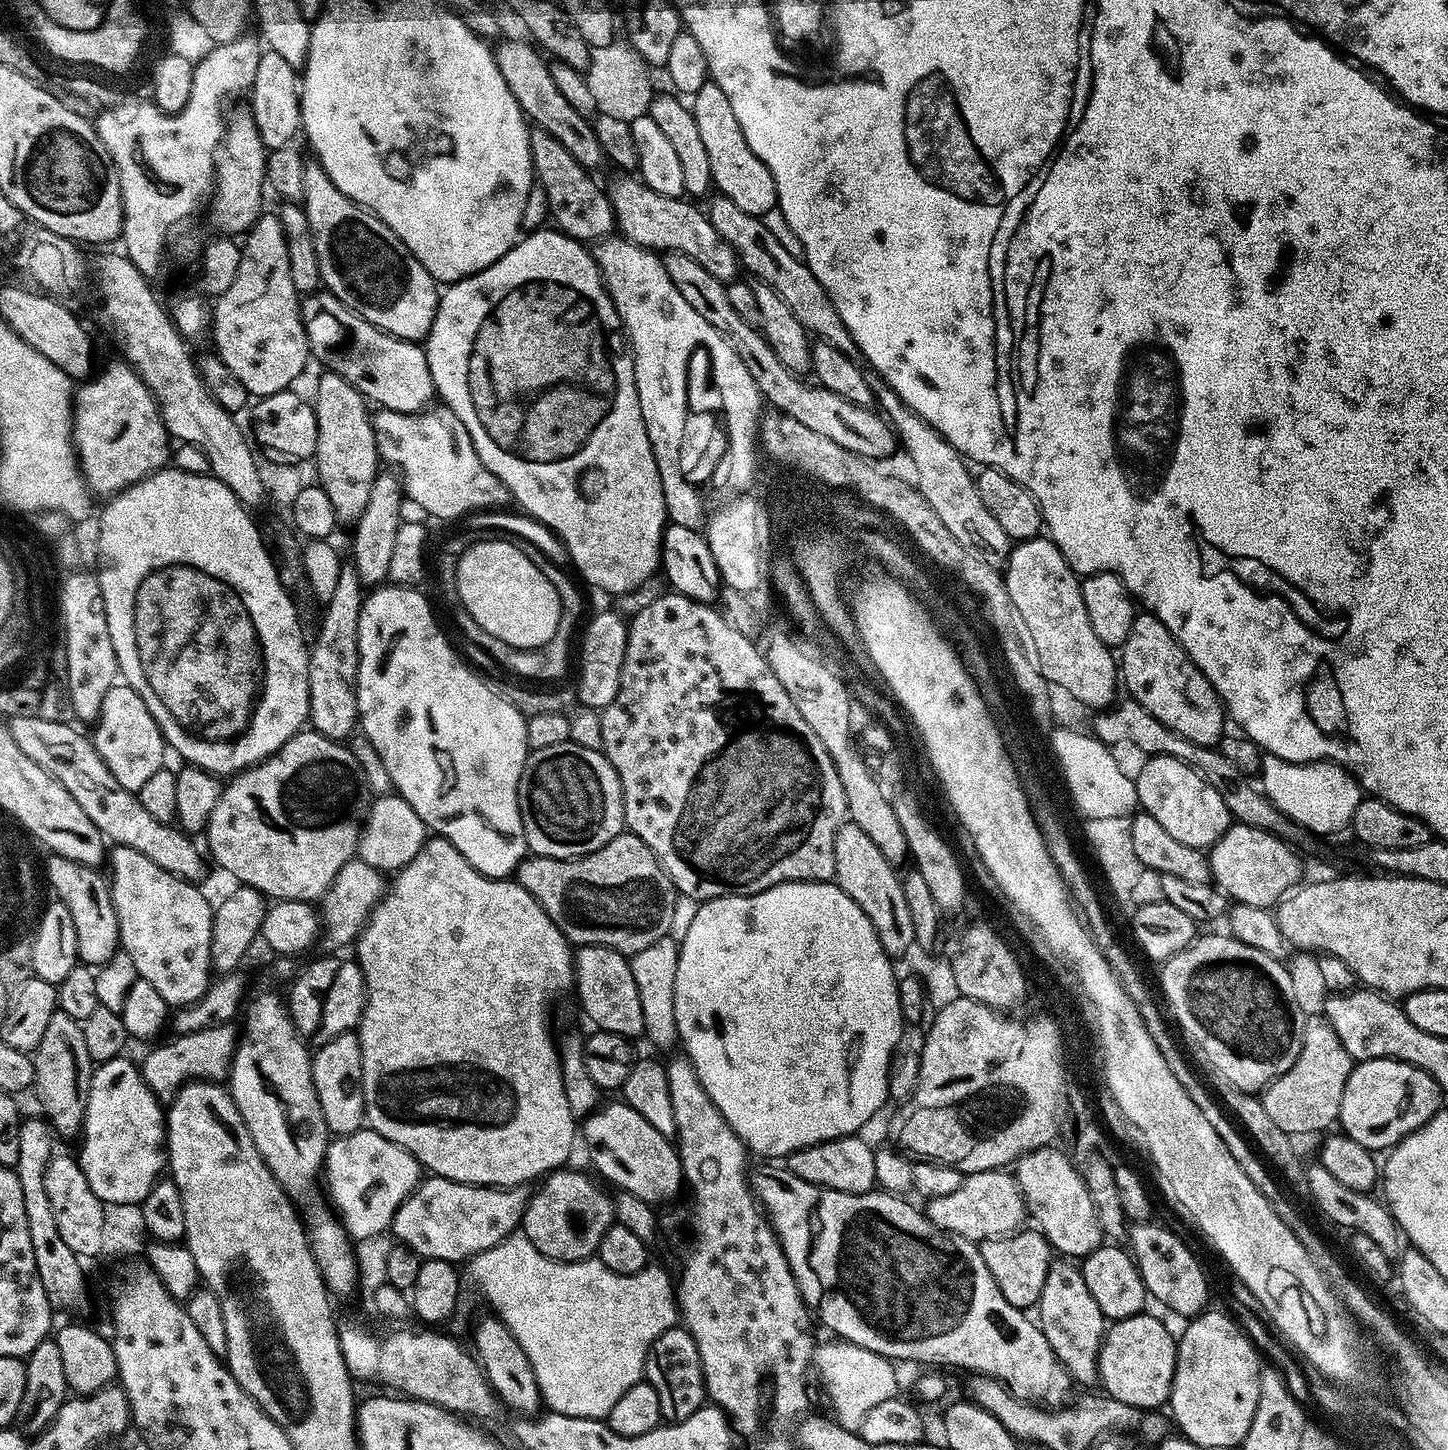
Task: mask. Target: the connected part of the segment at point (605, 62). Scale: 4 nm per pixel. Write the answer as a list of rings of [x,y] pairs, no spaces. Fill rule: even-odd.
[[[622,40],[591,48],[590,52],[591,60],[585,76],[597,111],[628,123],[631,123],[634,118],[647,115],[654,89],[650,80],[651,71],[644,60]]]

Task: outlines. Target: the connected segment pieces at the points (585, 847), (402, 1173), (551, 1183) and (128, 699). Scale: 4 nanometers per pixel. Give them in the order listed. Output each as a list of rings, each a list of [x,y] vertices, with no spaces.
[[[574,743],[531,749],[518,786],[518,802],[529,853],[574,860],[625,831],[622,786],[603,751]]]
[[[365,1126],[349,1136],[335,1137],[329,1143],[323,1175],[326,1180],[328,1176],[326,1196],[331,1207],[349,1237],[357,1242],[391,1229],[394,1214],[422,1179],[422,1165],[405,1148]]]
[[[557,1170],[549,1172],[539,1181],[537,1192],[533,1191],[528,1198],[528,1205],[524,1211],[522,1230],[534,1242],[534,1246],[552,1260],[571,1262],[573,1260],[587,1260],[595,1257],[600,1251],[600,1243],[606,1230],[614,1223],[614,1200],[607,1196],[590,1177],[584,1172],[568,1172]]]
[[[127,682],[113,684],[112,689],[106,694],[106,698],[102,698],[102,710],[94,721],[94,727],[96,729],[90,732],[93,747],[96,748],[98,755],[101,756],[102,762],[114,774],[119,785],[124,786],[126,790],[135,794],[139,793],[141,786],[152,775],[158,774],[160,768],[165,767],[164,752],[166,753],[166,745],[158,722],[154,722],[154,714],[150,714],[146,702],[142,702],[140,695]]]

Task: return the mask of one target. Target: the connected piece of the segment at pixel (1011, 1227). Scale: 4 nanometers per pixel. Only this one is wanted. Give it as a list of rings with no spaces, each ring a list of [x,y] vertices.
[[[1003,1169],[969,1173],[953,1193],[927,1201],[924,1213],[939,1229],[977,1242],[1015,1233],[1028,1216],[1015,1177]]]

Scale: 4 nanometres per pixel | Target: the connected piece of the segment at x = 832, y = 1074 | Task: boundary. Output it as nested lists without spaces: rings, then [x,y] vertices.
[[[797,882],[795,884],[779,884],[770,890],[762,890],[753,896],[723,896],[722,898],[703,901],[700,904],[698,914],[694,914],[694,922],[690,925],[690,930],[686,930],[686,938],[679,941],[679,945],[678,974],[674,978],[674,1022],[676,1023],[679,1047],[682,1049],[683,1055],[687,1056],[688,1061],[691,1062],[698,1082],[702,1082],[702,1090],[706,1090],[706,1094],[710,1094],[710,1102],[714,1102],[714,1106],[718,1106],[722,1118],[726,1118],[726,1122],[734,1130],[734,1134],[738,1134],[738,1138],[743,1142],[749,1153],[756,1155],[757,1152],[760,1156],[786,1158],[792,1152],[802,1150],[806,1146],[814,1146],[827,1140],[836,1140],[839,1136],[857,1135],[861,1131],[859,1128],[883,1106],[884,1100],[889,1099],[888,1067],[892,1061],[893,1052],[896,1051],[896,1047],[902,1043],[906,1035],[906,1021],[898,1006],[898,972],[892,969],[893,961],[884,953],[883,946],[878,942],[878,934],[876,928],[870,922],[870,918],[866,918],[862,909],[835,883]]]

